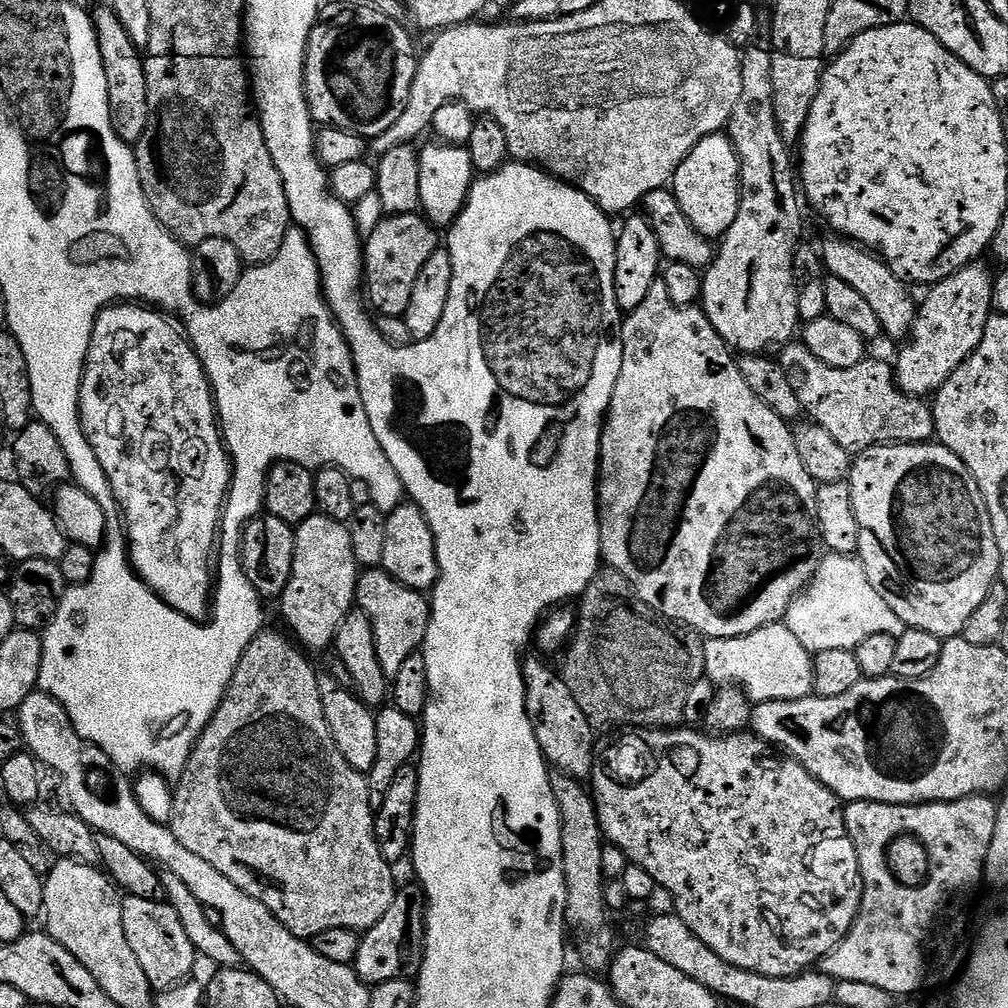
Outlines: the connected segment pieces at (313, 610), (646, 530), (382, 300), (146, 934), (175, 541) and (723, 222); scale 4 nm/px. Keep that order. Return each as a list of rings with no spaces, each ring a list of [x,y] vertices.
[[[319,514],[303,520],[295,529],[295,534],[294,566],[290,582],[283,596],[279,597],[278,604],[285,622],[292,627],[291,635],[305,649],[313,648],[320,652],[335,645],[338,630],[356,602],[358,565],[354,558],[354,546],[350,546],[347,524]]]
[[[657,278],[654,286],[650,286],[650,294],[646,294],[646,302],[642,302],[642,306],[638,306],[634,311],[627,313],[623,317],[620,333],[624,343],[622,370],[618,370],[618,382],[614,386],[614,394],[610,398],[608,415],[604,417],[604,430],[600,433],[598,511],[600,513],[600,555],[603,563],[607,567],[618,570],[618,574],[626,577],[634,586],[638,598],[642,598],[642,602],[646,602],[646,606],[650,606],[668,620],[675,620],[676,623],[683,624],[685,628],[691,628],[692,631],[699,632],[701,637],[708,640],[738,638],[746,634],[754,634],[754,630],[762,630],[771,624],[781,623],[796,597],[811,583],[812,577],[818,570],[822,559],[822,541],[820,539],[820,523],[818,522],[818,498],[816,497],[818,485],[815,480],[810,478],[810,474],[806,474],[806,466],[802,466],[802,458],[798,458],[798,446],[794,446],[793,429],[790,427],[789,421],[783,420],[778,414],[774,414],[774,410],[770,410],[770,406],[766,406],[766,402],[762,402],[762,398],[758,398],[758,394],[754,394],[754,390],[750,390],[750,386],[746,386],[746,378],[742,378],[742,370],[733,349],[729,348],[728,343],[718,334],[718,330],[714,330],[714,326],[710,322],[708,315],[704,313],[703,307],[679,308],[674,306],[674,302],[670,302],[670,294],[666,294],[666,282],[662,278]]]
[[[414,212],[397,216],[385,215],[377,222],[364,244],[363,287],[373,313],[380,316],[404,315],[414,294],[414,282],[418,282],[418,274],[422,274],[422,266],[426,266],[426,262],[430,262],[430,254],[441,247],[441,237],[439,240],[436,234],[437,229],[431,221]]]
[[[129,895],[123,897],[123,902],[122,930],[126,930],[126,942],[130,942],[130,950],[134,950],[134,958],[138,958],[150,986],[154,990],[167,990],[185,983],[198,961],[198,953],[172,905],[163,899]]]
[[[112,296],[108,304],[100,304],[100,308],[96,308],[96,316],[92,316],[92,328],[88,328],[88,333],[92,337],[88,347],[88,361],[84,363],[84,377],[80,383],[78,419],[84,427],[84,436],[88,439],[88,444],[92,447],[92,452],[96,455],[96,460],[100,463],[100,468],[104,471],[121,510],[124,511],[123,523],[126,525],[130,563],[137,577],[175,612],[180,612],[197,622],[207,621],[210,616],[210,601],[214,596],[214,553],[218,548],[224,502],[228,499],[228,487],[232,484],[232,457],[228,455],[228,447],[224,444],[224,433],[216,411],[212,383],[208,380],[198,354],[192,349],[192,341],[188,339],[188,319],[185,319],[180,309],[168,308],[167,304],[160,304],[160,300],[148,300],[148,296]]]
[[[717,134],[702,138],[688,157],[678,166],[670,185],[678,198],[678,206],[698,234],[709,238],[723,238],[740,209],[740,159],[727,135]]]

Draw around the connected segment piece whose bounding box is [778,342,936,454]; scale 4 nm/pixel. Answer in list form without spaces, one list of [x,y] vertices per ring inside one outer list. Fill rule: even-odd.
[[[793,342],[783,345],[779,349],[778,359],[782,370],[786,370],[786,378],[790,378],[790,386],[796,388],[800,395],[800,407],[808,412],[813,421],[821,424],[831,434],[834,442],[842,446],[842,450],[859,454],[867,448],[876,448],[880,444],[926,444],[935,437],[936,427],[932,417],[932,409],[921,397],[907,396],[896,385],[896,374],[891,363],[884,360],[865,358],[858,362],[858,366],[849,368],[831,368],[826,366],[802,342]]]

